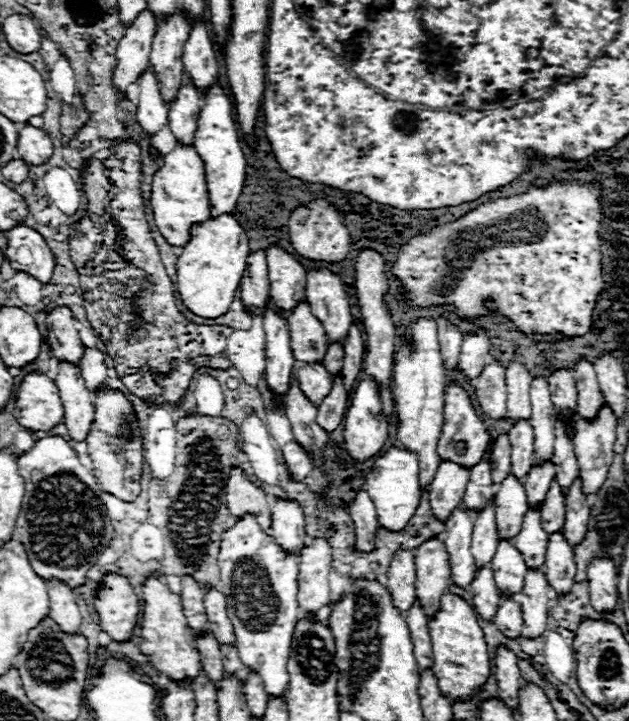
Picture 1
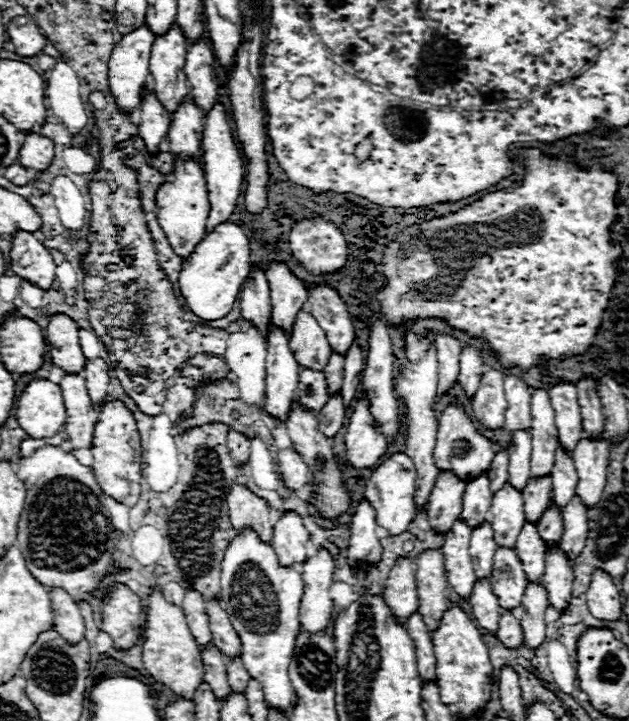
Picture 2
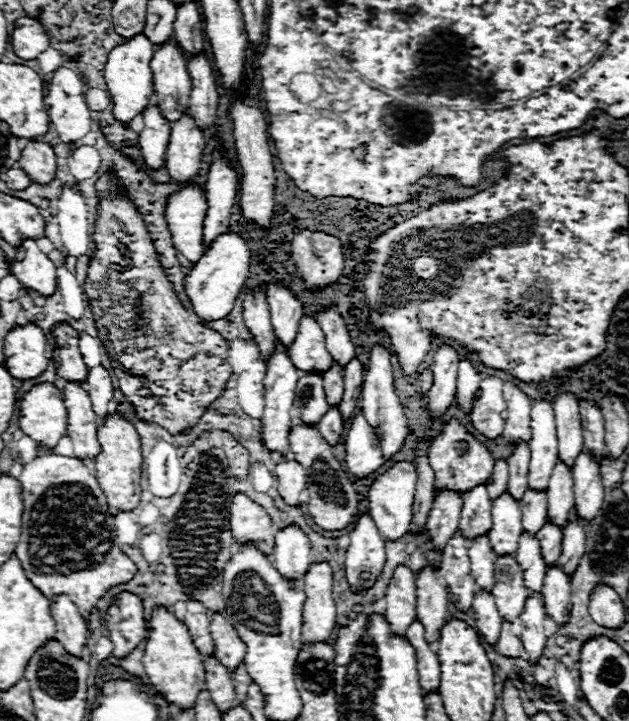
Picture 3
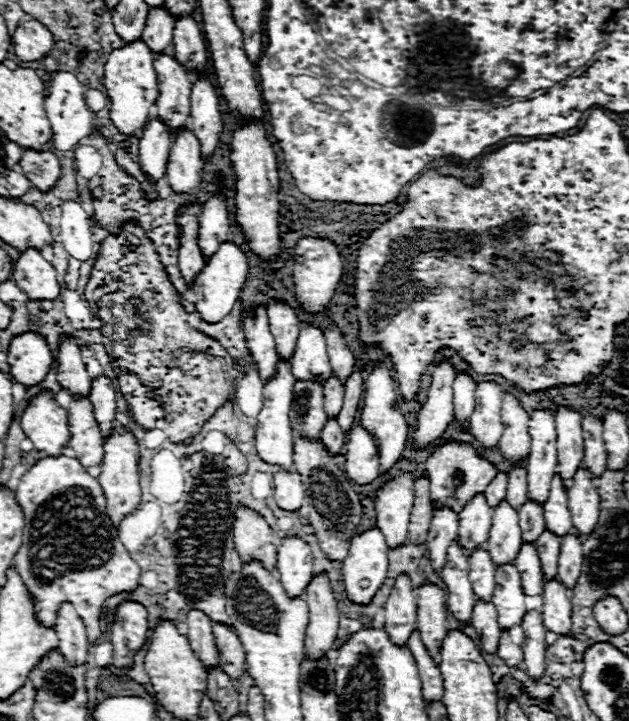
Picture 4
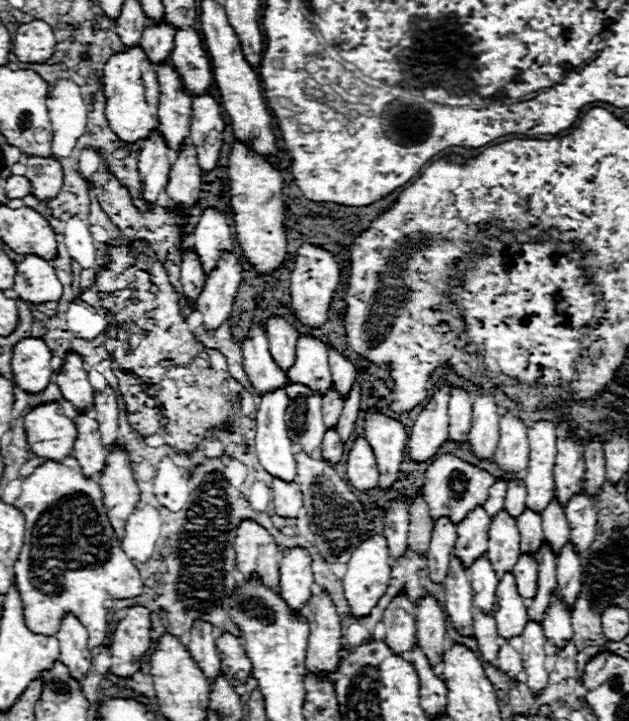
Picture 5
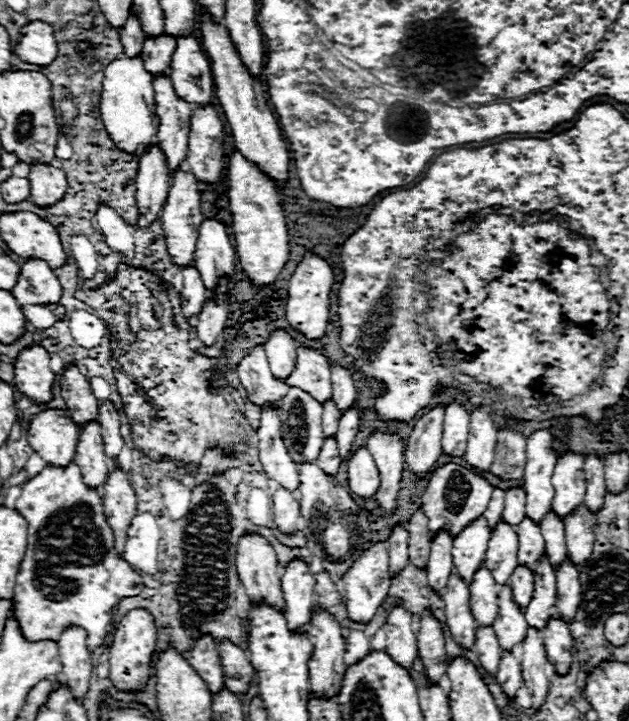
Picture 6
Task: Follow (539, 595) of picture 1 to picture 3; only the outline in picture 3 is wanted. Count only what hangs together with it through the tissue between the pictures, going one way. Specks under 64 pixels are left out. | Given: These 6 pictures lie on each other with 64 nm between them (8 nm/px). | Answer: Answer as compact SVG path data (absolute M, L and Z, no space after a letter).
M530 594L530 600L526 602L524 614L520 614L522 620L522 646L528 654L528 660L532 664L538 664L542 658L542 650L546 644L544 636L544 604L540 600L540 594Z

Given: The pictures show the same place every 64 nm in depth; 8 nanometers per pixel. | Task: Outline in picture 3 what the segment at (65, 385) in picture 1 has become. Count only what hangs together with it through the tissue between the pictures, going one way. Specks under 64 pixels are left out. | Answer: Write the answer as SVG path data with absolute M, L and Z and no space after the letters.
M68 382L64 404L68 410L68 438L74 444L74 456L82 460L96 460L102 450L98 442L98 428L102 420L94 414L86 390Z

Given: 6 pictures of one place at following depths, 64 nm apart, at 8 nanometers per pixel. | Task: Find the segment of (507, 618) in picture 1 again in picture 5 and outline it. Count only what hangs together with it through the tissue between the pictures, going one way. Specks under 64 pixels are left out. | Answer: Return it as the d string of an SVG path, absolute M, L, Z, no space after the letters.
M504 642L500 646L500 652L498 652L498 668L502 674L506 674L510 680L518 680L520 672L522 672L522 660L520 660L520 654L508 644Z

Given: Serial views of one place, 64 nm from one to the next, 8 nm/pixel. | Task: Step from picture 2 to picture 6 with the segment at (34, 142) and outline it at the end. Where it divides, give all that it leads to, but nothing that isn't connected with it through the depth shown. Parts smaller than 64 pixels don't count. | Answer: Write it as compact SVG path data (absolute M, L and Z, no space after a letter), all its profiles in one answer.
M50 164L30 166L28 180L32 186L30 200L40 208L54 206L66 194L66 186L68 186L66 174L60 168L54 168Z

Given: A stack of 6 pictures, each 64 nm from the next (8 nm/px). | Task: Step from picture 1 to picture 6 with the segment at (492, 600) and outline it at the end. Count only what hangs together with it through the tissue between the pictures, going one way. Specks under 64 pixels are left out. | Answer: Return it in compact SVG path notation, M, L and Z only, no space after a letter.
M484 626L484 628L478 628L476 630L474 650L478 652L480 666L490 676L496 676L498 674L498 662L502 658L502 648L500 648L498 638L496 638L496 634L494 634L494 630L490 626Z

